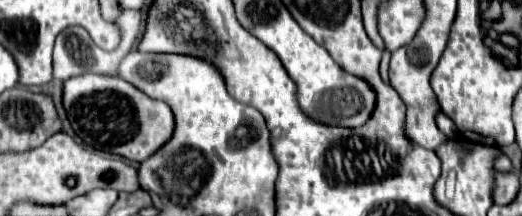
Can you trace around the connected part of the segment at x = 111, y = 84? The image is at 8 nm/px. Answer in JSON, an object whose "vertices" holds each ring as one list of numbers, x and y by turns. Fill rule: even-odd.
{"vertices":[[85,74,69,78,63,86,63,104,75,132,93,148,119,154,133,162,143,162,165,146,175,130,171,108,143,94,133,84,117,76]]}

